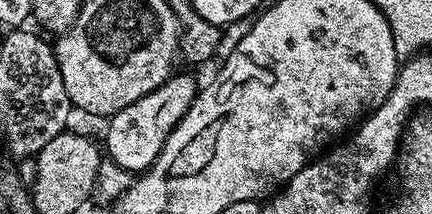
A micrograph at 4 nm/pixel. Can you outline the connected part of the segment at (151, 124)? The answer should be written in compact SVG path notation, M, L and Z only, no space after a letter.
M170 74L169 80L145 97L139 97L127 109L119 109L119 113L108 116L109 128L105 131L104 150L112 162L117 163L130 173L144 173L159 157L167 137L179 125L179 121L191 109L199 90L189 75Z

